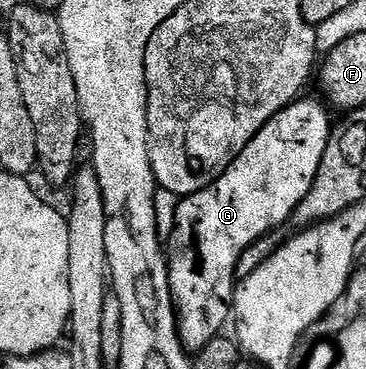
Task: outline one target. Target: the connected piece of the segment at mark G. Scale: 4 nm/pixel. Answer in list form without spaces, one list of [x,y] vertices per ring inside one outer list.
[[[300,97],[272,116],[212,186],[196,194],[188,194],[180,201],[175,227],[169,239],[167,271],[171,298],[177,311],[179,339],[188,351],[203,350],[205,344],[220,337],[222,330],[219,329],[232,317],[232,295],[237,283],[235,269],[237,260],[241,260],[241,252],[245,252],[245,248],[249,248],[259,238],[278,231],[282,222],[283,225],[290,223],[291,213],[297,204],[301,204],[301,200],[305,200],[309,188],[313,188],[317,168],[331,139],[333,121],[327,115],[328,107],[322,101],[314,102],[307,97]]]

